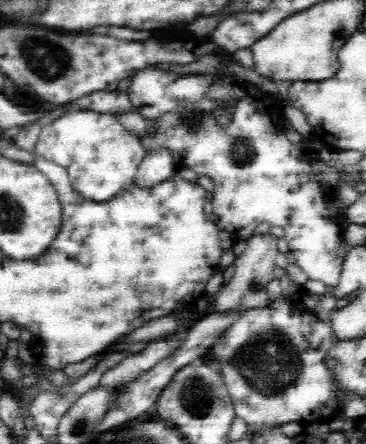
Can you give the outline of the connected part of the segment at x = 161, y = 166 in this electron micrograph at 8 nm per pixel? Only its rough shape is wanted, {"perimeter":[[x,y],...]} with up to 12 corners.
{"perimeter":[[164,148],[150,151],[133,182],[152,187],[171,178],[175,160]]}

